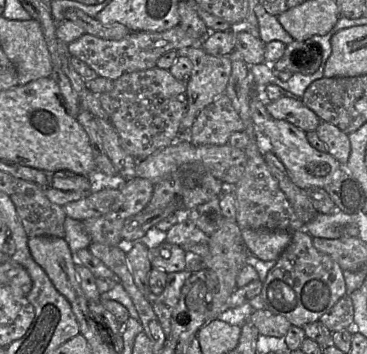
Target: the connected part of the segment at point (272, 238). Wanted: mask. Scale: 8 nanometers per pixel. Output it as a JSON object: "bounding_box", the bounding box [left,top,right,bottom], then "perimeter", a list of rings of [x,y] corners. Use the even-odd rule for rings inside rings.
{"bounding_box":[241,229,292,261],"perimeter":[[[241,229],[249,250],[263,261],[277,260],[291,242],[292,232],[283,230]]]}

